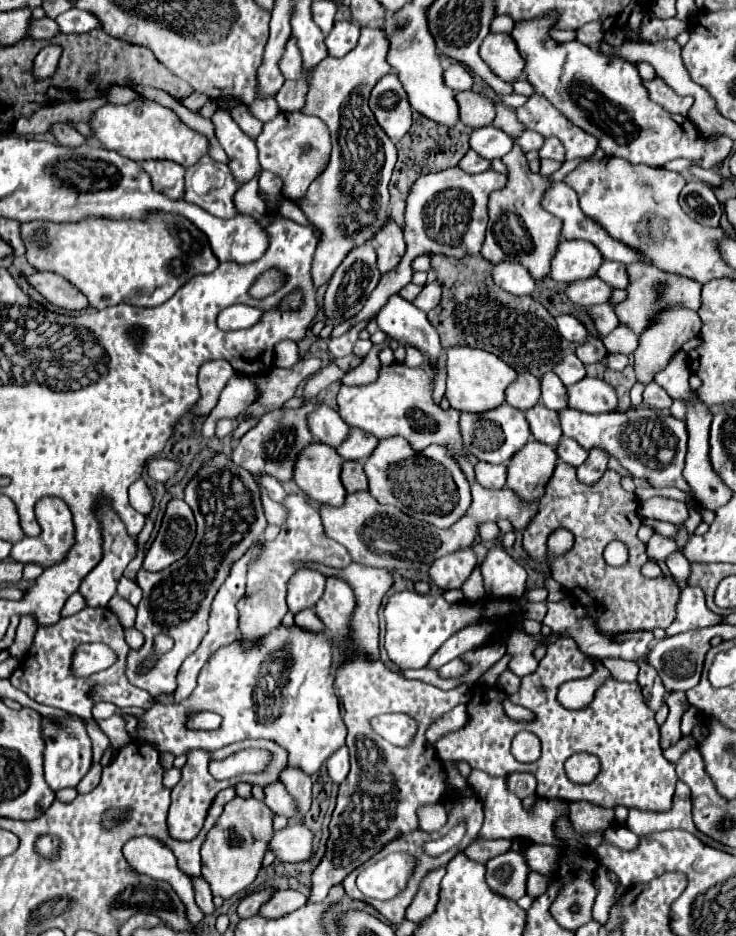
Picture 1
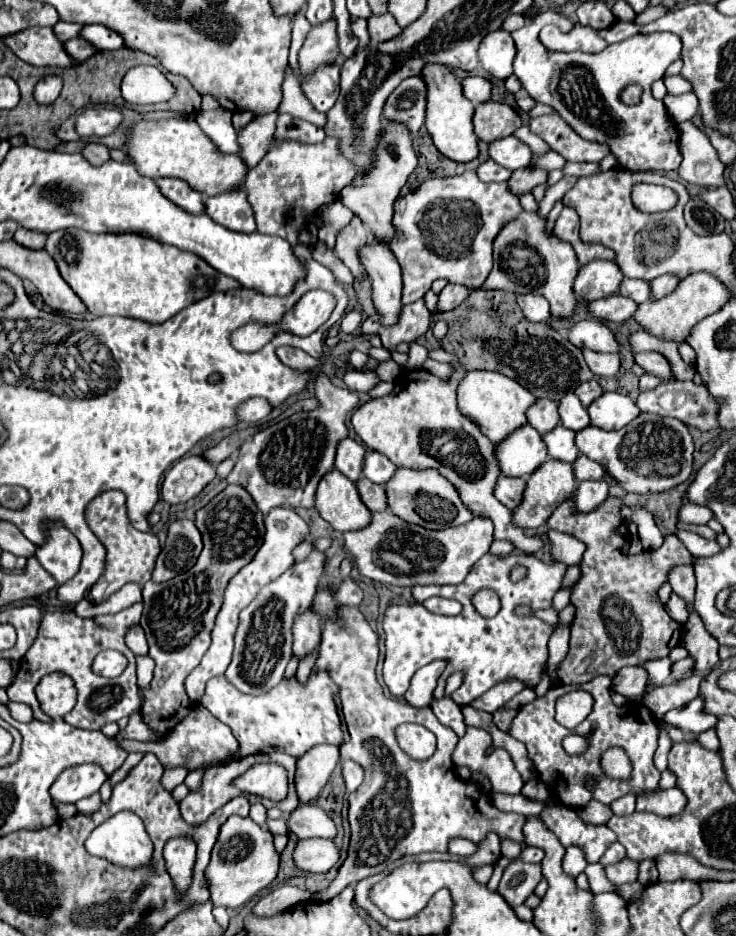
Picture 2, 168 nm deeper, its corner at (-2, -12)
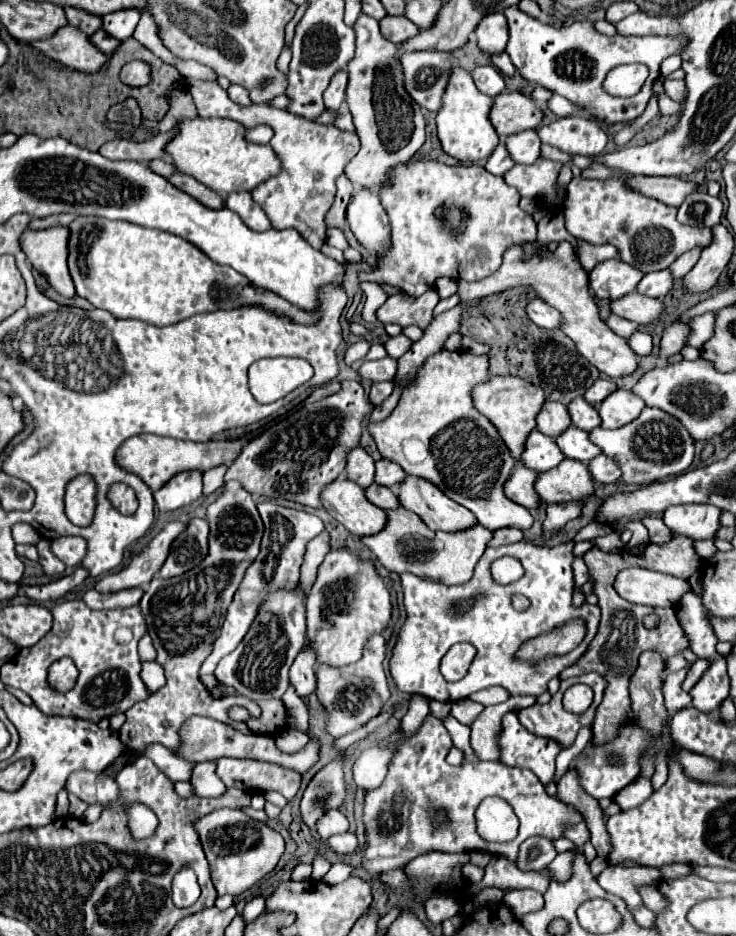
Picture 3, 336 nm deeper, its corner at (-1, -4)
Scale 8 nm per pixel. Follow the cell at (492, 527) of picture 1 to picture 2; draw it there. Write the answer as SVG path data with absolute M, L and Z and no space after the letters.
M495 540L493 544L491 544L491 554L497 554L497 556L507 556L507 554L511 554L515 550L515 546L509 542L509 540Z

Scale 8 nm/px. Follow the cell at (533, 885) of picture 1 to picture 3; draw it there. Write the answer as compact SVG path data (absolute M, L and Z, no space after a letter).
M508 890L504 894L504 904L510 904L510 910L516 918L540 910L544 906L544 898L536 890Z

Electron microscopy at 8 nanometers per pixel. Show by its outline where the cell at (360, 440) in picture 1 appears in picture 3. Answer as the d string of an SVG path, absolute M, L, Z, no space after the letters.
M380 458L376 462L376 482L378 484L388 486L388 488L396 488L404 476L406 476L406 472L402 468L398 468L398 464L394 464L386 458Z

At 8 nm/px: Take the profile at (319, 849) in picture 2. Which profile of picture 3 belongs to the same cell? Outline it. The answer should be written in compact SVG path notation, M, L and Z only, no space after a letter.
M352 832L338 834L338 836L330 836L330 840L326 840L326 842L328 842L328 846L330 846L336 854L350 854L350 852L358 846L356 834L352 834Z

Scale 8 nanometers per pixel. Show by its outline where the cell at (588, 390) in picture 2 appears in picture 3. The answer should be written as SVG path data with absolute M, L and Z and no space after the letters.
M598 378L584 394L584 400L592 406L598 406L610 392L616 390L616 384L612 380L604 380L604 378Z

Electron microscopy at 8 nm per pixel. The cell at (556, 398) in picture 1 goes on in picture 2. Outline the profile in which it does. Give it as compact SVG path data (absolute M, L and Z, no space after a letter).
M567 394L561 400L559 416L561 416L563 426L569 428L569 430L575 430L575 432L579 432L579 430L583 430L583 428L587 428L591 424L587 410L583 408L581 400L575 394Z

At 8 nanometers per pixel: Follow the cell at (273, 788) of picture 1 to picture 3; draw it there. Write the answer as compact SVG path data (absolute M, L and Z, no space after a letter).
M330 810L330 812L324 812L324 816L318 820L316 830L326 840L334 834L344 834L348 830L348 820L340 810Z

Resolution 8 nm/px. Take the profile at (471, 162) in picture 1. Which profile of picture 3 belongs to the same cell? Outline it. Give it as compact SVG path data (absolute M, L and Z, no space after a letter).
M502 142L494 148L492 156L484 162L484 168L486 168L490 174L494 174L494 176L504 176L512 166L514 166L514 160L510 158L510 154L506 152L506 148L504 148Z

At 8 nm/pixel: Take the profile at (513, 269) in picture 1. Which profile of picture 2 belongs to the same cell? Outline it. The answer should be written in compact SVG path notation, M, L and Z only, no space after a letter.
M519 294L517 296L517 304L523 310L523 316L529 322L547 322L549 314L549 302L539 296L539 294Z

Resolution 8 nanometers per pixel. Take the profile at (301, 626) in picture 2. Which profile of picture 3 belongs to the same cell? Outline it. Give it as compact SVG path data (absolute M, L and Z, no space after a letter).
M302 648L290 666L290 682L296 688L298 696L310 696L316 690L316 676L314 676L314 652L310 648Z

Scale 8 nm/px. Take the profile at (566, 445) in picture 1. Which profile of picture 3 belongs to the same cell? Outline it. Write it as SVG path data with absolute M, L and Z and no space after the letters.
M598 454L594 460L590 460L588 470L592 474L592 480L600 484L614 484L620 480L620 468L604 454Z

